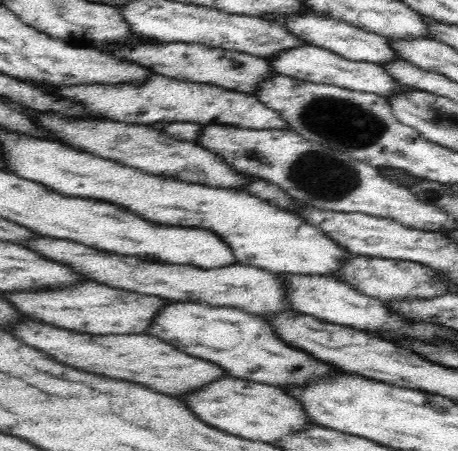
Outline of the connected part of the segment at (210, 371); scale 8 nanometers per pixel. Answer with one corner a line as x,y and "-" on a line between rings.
40,322
22,324
22,328
16,330
14,336
24,340
28,346
42,350
52,358
56,358
58,362
68,364
72,368
80,368
84,372
92,372
116,380
128,380
176,398
184,398
216,380
226,378
224,368
208,360
188,356
152,336
86,336
86,334
64,332

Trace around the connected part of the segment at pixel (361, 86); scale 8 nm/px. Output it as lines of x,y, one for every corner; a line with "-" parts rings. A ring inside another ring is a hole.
311,45
303,47
302,49
281,53
272,58
269,62
274,72
278,75
316,85
331,85
352,92
375,94
385,99
417,91
410,86
405,86
392,79
392,76
388,74
388,71
386,71
382,65
368,62
352,62
332,52

